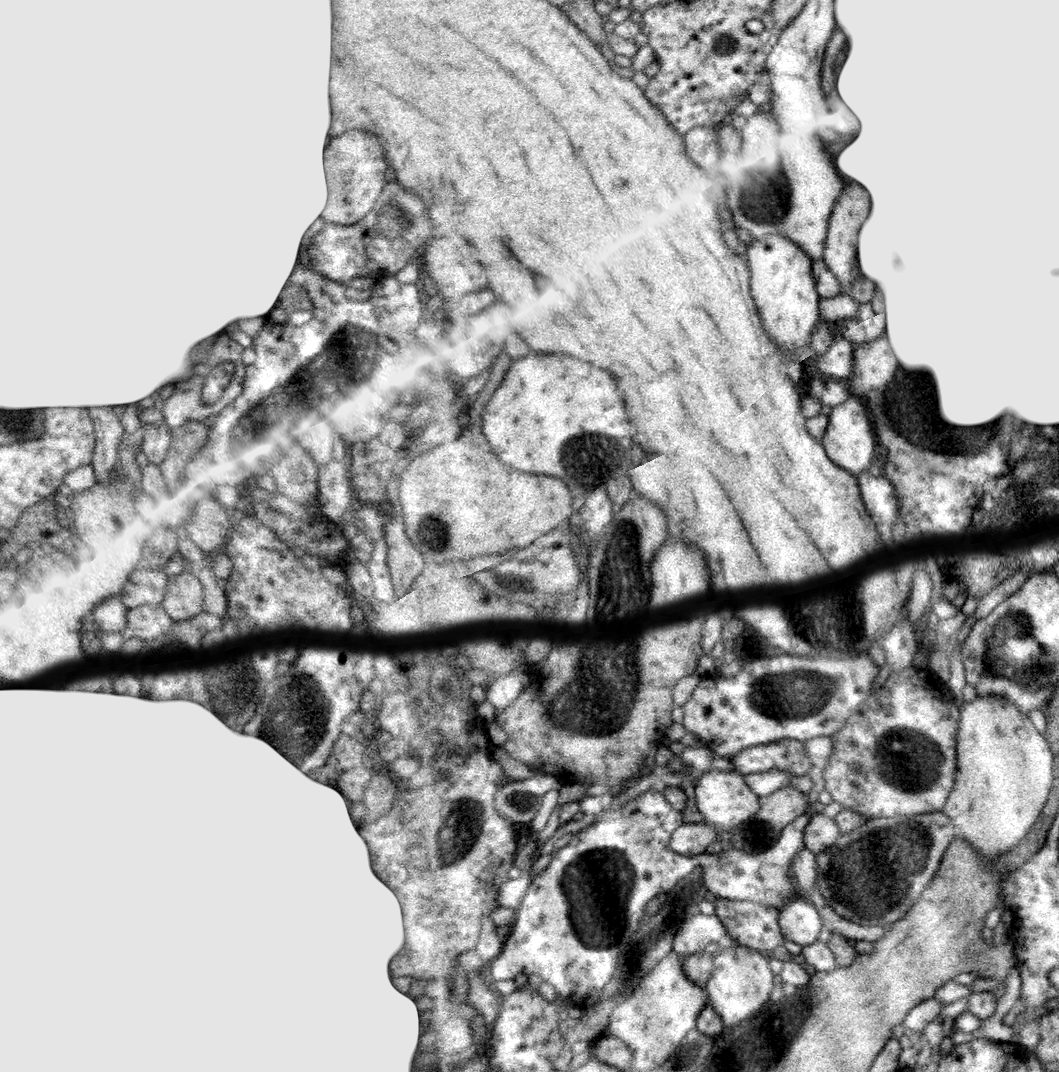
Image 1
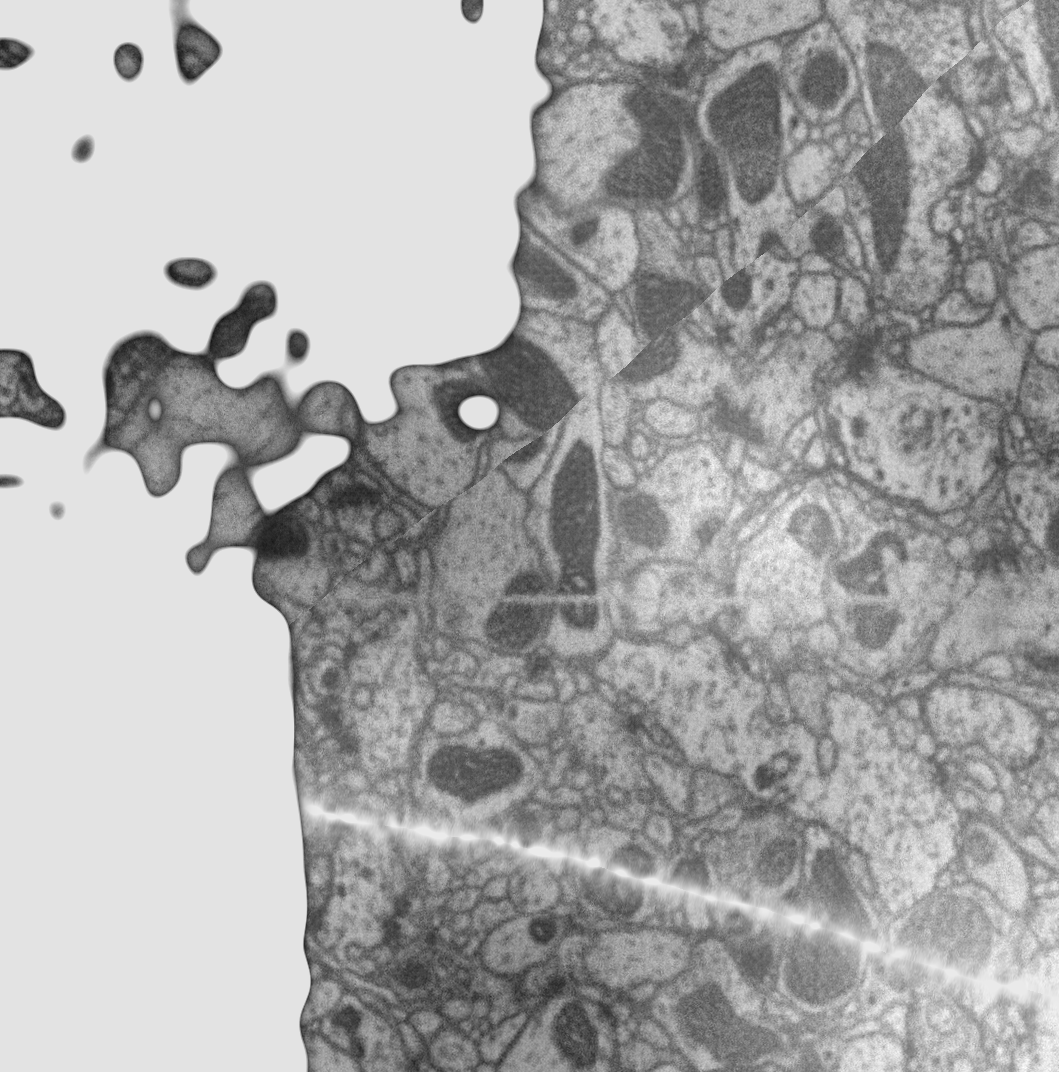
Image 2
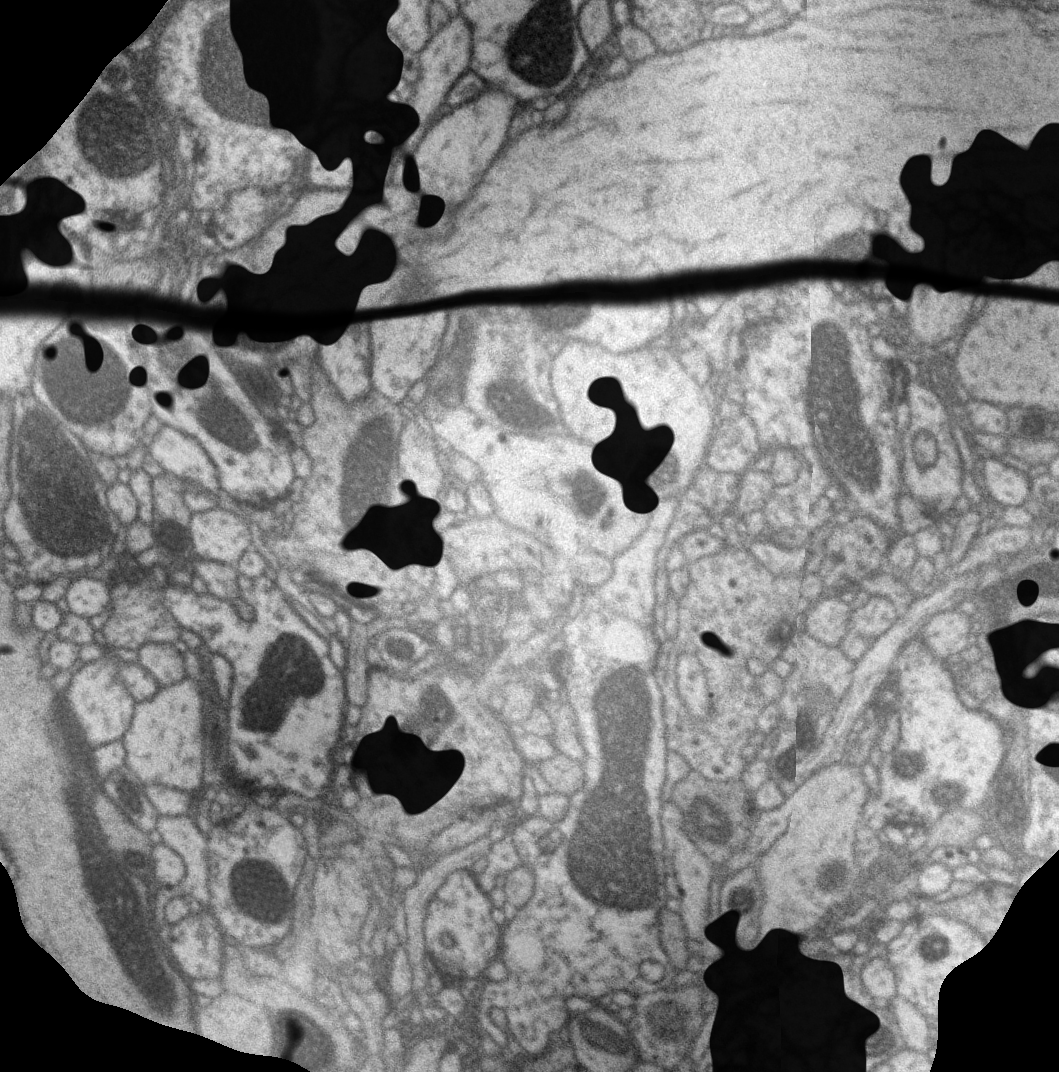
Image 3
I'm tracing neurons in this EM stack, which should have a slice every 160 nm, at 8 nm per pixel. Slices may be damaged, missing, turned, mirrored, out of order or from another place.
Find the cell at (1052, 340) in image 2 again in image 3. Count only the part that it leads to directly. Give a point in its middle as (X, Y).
(168, 802)

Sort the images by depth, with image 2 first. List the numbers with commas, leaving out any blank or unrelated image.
2, 3, 1

